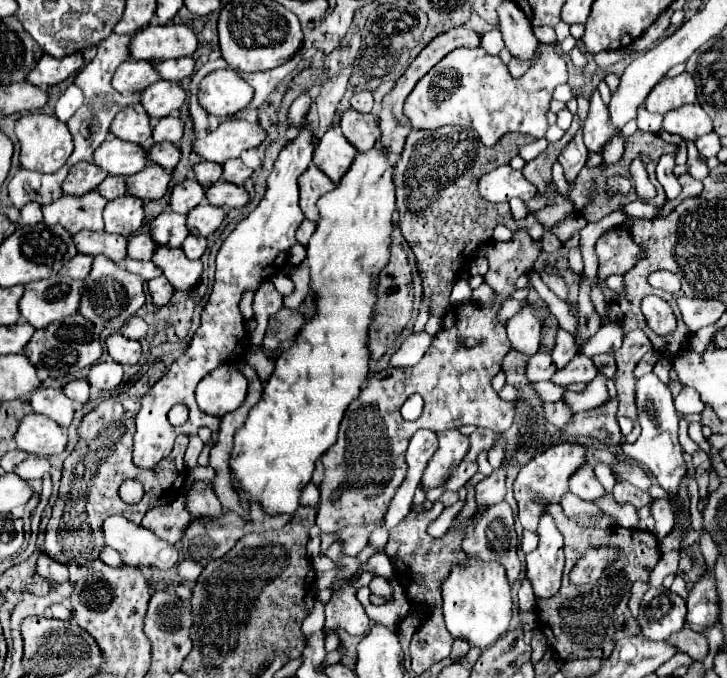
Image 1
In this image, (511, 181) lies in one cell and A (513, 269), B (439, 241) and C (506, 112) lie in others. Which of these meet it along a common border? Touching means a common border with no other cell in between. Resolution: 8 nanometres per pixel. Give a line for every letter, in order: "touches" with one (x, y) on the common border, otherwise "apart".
A: apart
B: touches (479, 191)
C: apart

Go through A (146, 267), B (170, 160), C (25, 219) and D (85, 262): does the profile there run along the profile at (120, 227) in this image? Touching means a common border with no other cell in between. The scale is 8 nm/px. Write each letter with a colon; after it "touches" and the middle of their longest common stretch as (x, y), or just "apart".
A: apart
B: apart
C: apart
D: apart

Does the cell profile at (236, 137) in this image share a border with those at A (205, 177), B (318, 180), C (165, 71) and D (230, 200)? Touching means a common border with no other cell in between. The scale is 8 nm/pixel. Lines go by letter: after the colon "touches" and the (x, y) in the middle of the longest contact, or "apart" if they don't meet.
A: touches (213, 161)
B: apart
C: apart
D: apart

